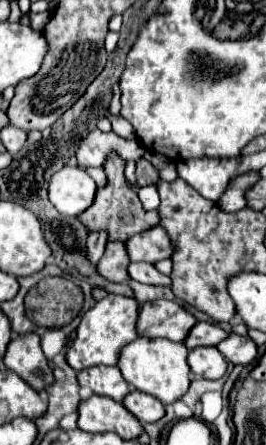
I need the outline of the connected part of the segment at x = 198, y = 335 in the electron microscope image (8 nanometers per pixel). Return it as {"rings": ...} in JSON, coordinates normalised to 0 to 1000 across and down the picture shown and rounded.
{"rings":[[[744,724],[707,760],[692,764],[707,787],[729,787],[744,778],[820,778],[820,769],[835,769],[835,760],[857,760],[857,746],[835,742],[820,728],[789,728],[789,724]]]}

